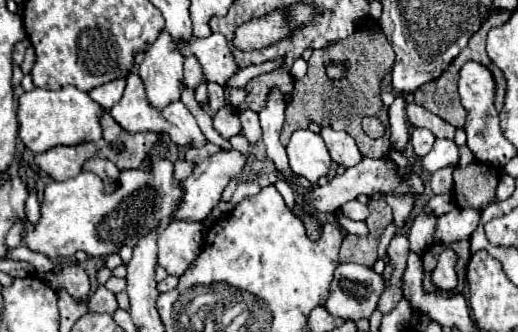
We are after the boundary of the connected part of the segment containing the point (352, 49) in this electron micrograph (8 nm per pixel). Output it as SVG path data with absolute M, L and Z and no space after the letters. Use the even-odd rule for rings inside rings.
M378 22L370 26L362 26L362 30L356 30L350 38L342 42L334 42L334 46L314 50L308 60L308 74L294 82L294 94L286 106L286 120L280 134L282 146L288 144L294 130L306 128L308 122L314 120L322 126L348 132L356 140L362 156L382 158L386 152L390 152L390 134L386 132L382 138L372 140L362 130L362 118L378 116L384 124L388 124L388 110L384 108L381 100L381 81L385 74L391 72L394 62L395 53L391 44L388 44L386 36L382 34ZM330 60L340 60L348 64L348 74L344 80L336 82L326 76L326 62ZM382 108L384 108L384 114L382 114Z

